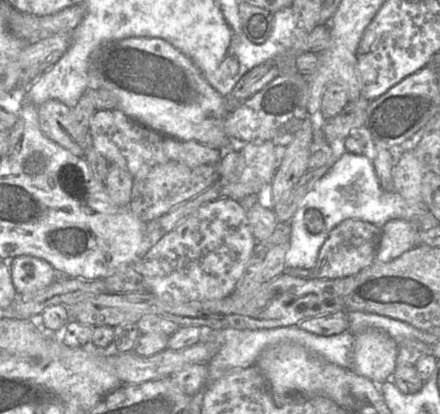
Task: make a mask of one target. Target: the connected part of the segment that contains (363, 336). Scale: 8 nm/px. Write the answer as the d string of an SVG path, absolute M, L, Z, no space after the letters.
M367 328L354 337L351 369L377 385L390 380L397 366L396 341L378 328Z

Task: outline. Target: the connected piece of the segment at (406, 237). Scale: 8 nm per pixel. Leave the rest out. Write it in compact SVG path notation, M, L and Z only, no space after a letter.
M392 219L381 228L375 261L390 262L419 244L420 226L403 219Z

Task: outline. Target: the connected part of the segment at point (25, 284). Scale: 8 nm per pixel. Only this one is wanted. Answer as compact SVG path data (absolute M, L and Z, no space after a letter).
M22 255L10 261L11 276L18 294L31 294L50 286L56 270L45 260Z

